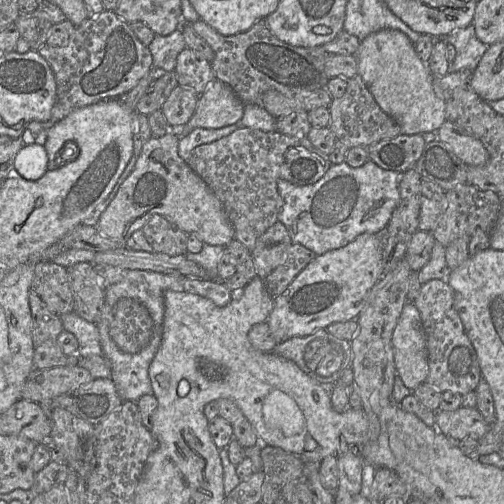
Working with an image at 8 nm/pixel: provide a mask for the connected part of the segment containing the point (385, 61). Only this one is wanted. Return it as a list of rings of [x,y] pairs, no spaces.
[[[383,29],[360,41],[355,54],[359,75],[379,107],[400,126],[401,134],[436,132],[446,121],[446,102],[433,89],[433,75],[403,32]]]

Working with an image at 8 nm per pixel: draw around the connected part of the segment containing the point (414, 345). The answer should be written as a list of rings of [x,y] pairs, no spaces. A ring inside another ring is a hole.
[[[407,302],[392,336],[394,363],[404,385],[414,391],[424,383],[428,373],[427,341],[420,312]]]

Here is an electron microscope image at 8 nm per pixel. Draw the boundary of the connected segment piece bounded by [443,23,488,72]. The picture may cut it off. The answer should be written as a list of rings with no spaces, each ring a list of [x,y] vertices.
[[[473,23],[451,32],[443,37],[443,41],[456,49],[456,57],[450,64],[448,72],[474,71],[488,49],[488,46],[477,38]]]

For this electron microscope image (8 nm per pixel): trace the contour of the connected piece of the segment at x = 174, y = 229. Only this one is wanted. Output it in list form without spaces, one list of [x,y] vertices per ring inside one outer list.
[[[153,215],[141,229],[156,253],[169,256],[185,255],[189,234],[162,215]]]

